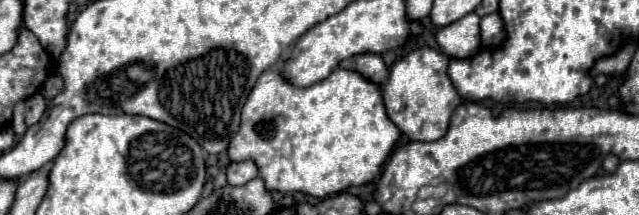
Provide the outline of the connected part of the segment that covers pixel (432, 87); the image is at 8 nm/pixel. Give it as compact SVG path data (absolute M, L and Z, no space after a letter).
M428 46L416 48L392 66L388 82L382 86L382 98L388 118L410 140L418 142L440 140L448 130L452 112L456 110L456 106L462 104L462 98L458 96L458 92L454 92L454 86L446 76L446 64L448 64L446 54Z

